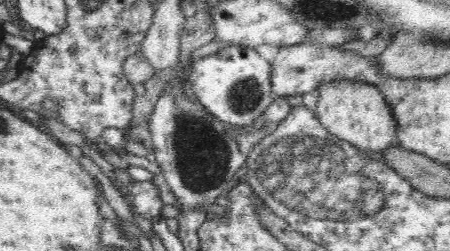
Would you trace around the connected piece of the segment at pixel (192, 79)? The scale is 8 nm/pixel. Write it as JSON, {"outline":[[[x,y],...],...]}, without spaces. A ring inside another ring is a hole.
{"outline":[[[232,45],[195,62],[185,75],[191,95],[227,125],[253,124],[273,104],[271,65],[255,48]]]}

